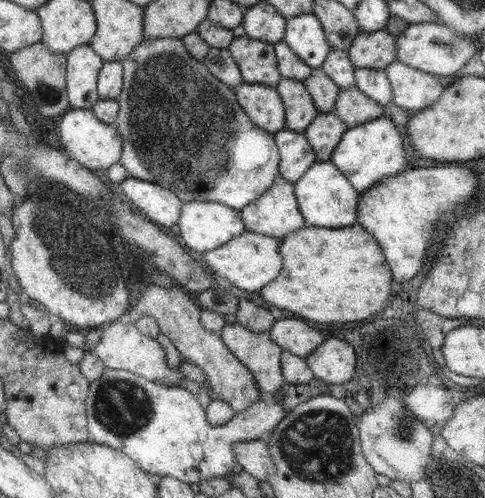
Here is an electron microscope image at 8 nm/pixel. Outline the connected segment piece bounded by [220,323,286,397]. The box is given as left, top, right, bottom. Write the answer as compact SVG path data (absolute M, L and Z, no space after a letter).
M235 323L226 324L220 336L232 355L248 368L262 394L271 397L286 382L281 368L283 349L272 342L268 331L255 334Z

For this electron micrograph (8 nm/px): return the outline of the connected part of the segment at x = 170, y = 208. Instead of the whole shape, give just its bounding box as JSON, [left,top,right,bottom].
[120,178,184,226]

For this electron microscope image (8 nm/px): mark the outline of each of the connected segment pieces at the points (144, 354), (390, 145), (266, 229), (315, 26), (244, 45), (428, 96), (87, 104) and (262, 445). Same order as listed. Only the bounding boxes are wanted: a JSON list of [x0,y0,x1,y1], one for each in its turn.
[[93,321,176,384],[331,116,408,194],[239,175,306,239],[283,13,331,68],[227,34,283,86],[385,59,445,112],[67,44,104,109],[233,439,277,481]]

